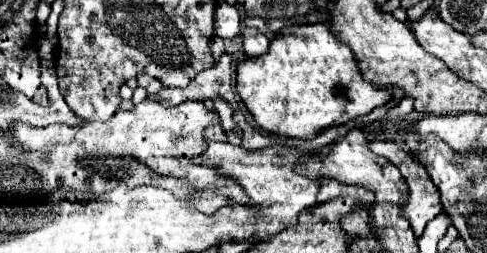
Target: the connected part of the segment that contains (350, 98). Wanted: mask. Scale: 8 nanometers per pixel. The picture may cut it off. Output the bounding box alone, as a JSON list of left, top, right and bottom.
[236,23,392,139]

